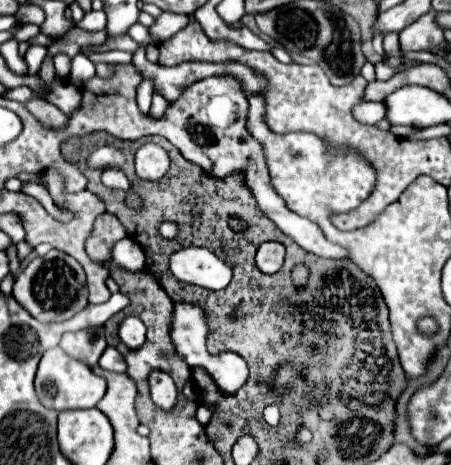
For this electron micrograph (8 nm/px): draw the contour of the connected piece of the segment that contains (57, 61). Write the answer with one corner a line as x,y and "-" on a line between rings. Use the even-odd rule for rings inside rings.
58,54
53,59
56,75
65,78
70,73
71,59
65,54

